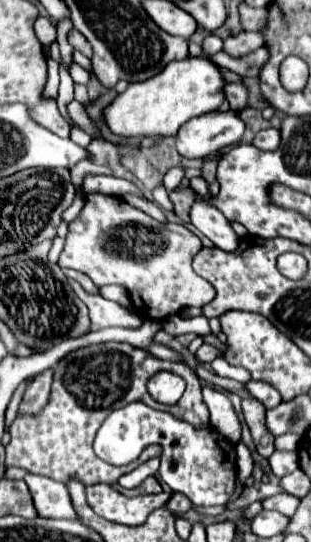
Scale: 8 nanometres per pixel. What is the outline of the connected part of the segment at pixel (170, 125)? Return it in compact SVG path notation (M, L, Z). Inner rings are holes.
M203 56L175 60L155 74L155 78L131 82L125 92L117 94L117 98L103 110L103 122L113 134L123 138L177 136L179 128L189 118L217 110L223 98L223 78L213 62Z

